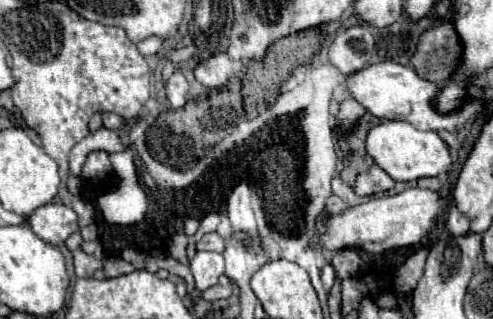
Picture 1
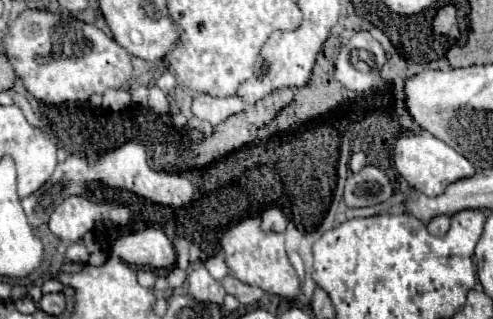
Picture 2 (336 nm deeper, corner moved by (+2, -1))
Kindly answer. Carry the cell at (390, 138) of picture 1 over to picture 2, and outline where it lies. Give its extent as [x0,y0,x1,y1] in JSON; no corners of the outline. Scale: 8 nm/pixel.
[394,130,476,196]

